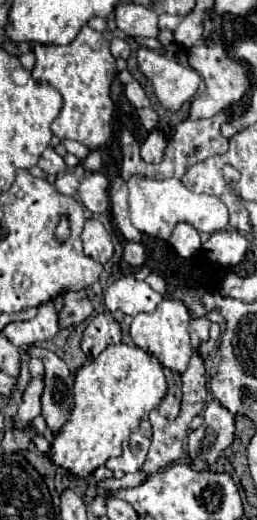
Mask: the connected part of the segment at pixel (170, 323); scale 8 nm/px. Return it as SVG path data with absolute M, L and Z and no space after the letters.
M165 298L155 312L151 314L137 314L131 322L131 340L145 352L155 354L155 358L171 370L185 372L187 364L193 356L193 346L189 340L189 310L183 302Z

